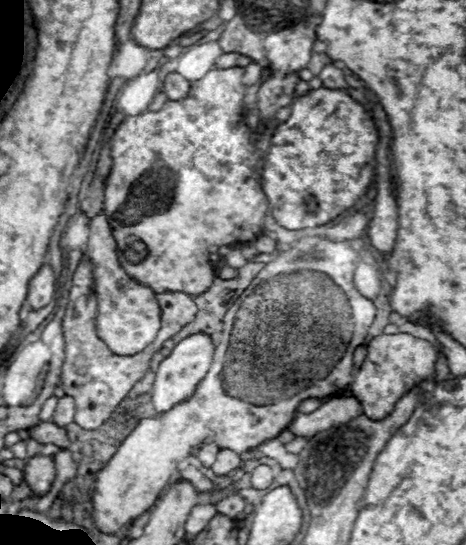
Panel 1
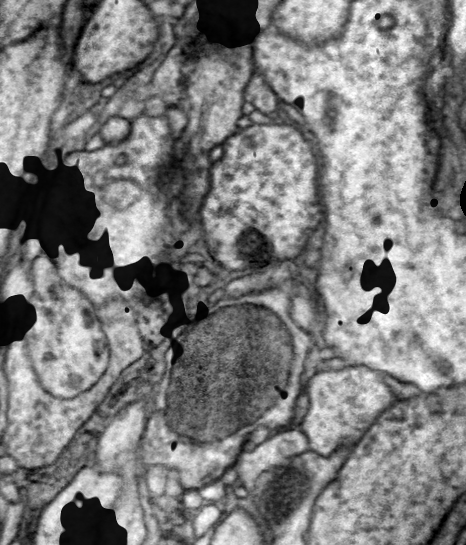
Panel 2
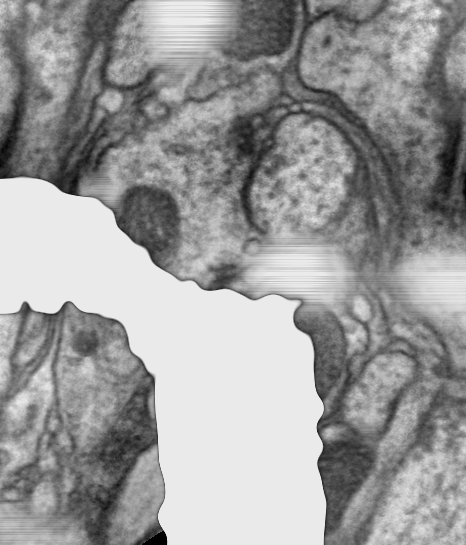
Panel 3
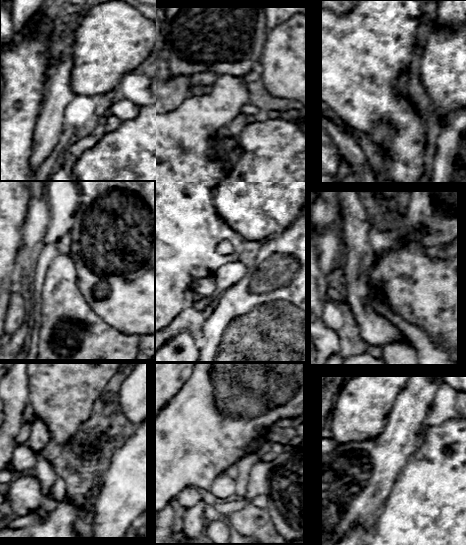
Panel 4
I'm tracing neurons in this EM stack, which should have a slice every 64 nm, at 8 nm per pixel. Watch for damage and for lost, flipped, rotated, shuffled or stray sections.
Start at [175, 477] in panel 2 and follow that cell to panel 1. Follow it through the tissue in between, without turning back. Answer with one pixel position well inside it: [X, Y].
[227, 460]

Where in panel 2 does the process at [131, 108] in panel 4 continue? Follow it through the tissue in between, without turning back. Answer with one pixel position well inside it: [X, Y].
[116, 132]

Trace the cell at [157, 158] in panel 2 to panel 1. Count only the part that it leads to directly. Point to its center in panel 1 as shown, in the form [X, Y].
[186, 180]

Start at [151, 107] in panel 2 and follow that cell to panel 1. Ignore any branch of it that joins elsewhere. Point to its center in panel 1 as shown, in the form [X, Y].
[232, 60]

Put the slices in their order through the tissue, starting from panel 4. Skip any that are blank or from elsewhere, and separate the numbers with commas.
4, 3, 1, 2

